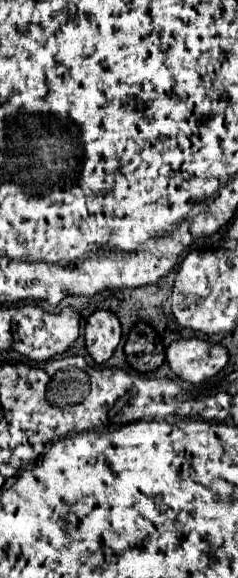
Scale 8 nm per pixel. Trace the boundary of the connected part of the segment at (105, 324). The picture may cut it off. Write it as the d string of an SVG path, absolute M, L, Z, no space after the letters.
M96 310L86 320L86 332L84 332L86 350L96 364L102 364L112 356L114 348L120 342L120 336L122 336L120 322L108 310Z

